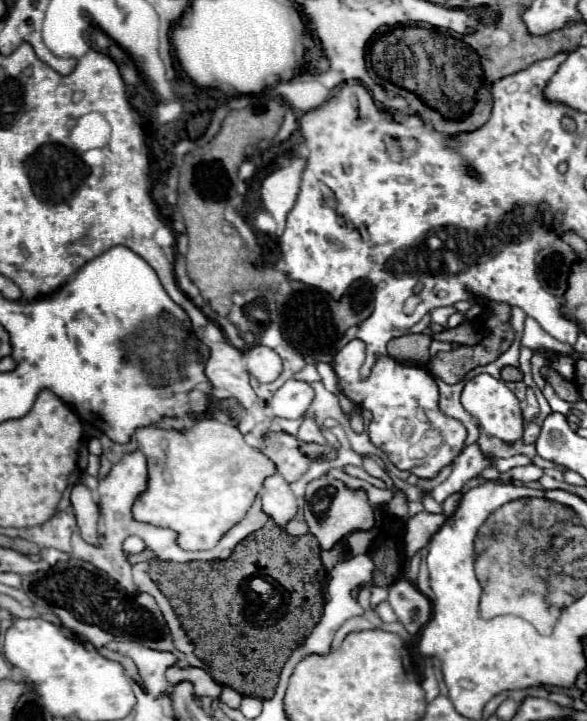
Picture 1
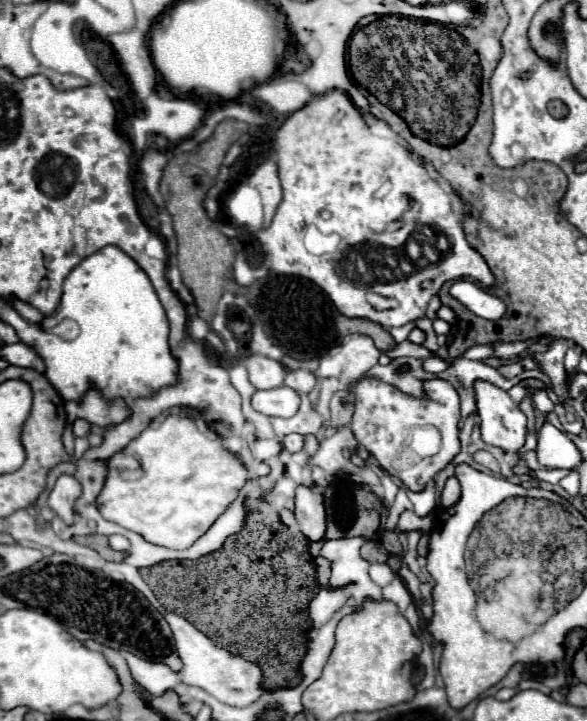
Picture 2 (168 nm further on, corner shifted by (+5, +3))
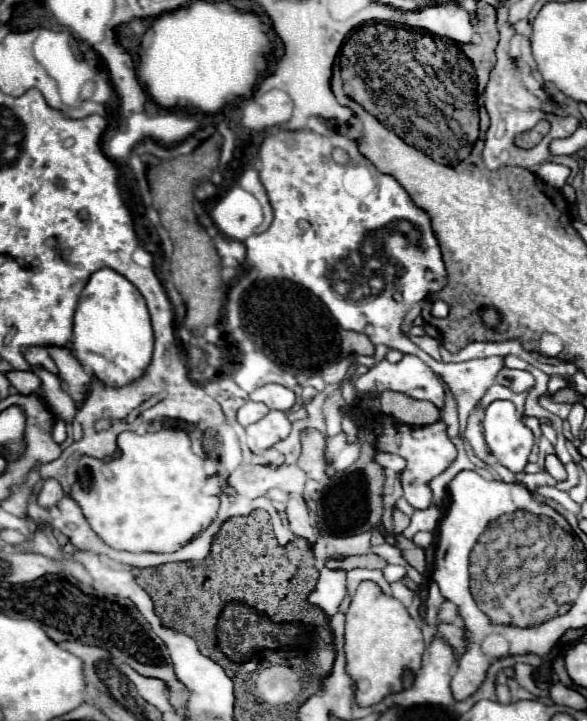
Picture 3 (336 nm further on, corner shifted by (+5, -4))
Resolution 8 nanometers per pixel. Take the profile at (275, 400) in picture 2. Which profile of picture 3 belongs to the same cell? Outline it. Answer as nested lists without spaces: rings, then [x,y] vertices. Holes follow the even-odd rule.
[[[248,400],[240,410],[238,410],[238,422],[242,426],[250,426],[252,422],[258,422],[260,418],[264,418],[270,412],[270,408],[262,402],[252,402]]]

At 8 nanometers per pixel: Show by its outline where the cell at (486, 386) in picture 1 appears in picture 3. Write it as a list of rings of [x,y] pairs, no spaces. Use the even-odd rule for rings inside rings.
[[[494,400],[484,410],[484,438],[490,452],[512,472],[522,472],[530,450],[532,450],[532,430],[522,422],[510,400]]]

